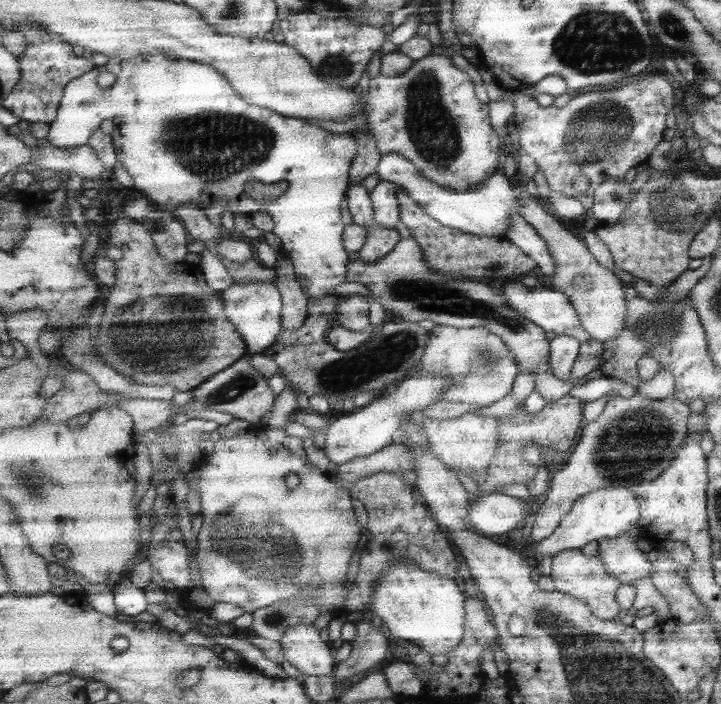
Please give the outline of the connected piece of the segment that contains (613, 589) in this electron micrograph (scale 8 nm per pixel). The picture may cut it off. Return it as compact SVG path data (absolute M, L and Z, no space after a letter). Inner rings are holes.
M581 548L577 550L565 550L561 554L557 554L553 558L553 574L551 574L551 580L555 582L557 586L557 592L563 592L563 594L569 594L581 602L585 602L587 606L591 606L591 612L595 616L599 616L601 620L619 620L619 614L621 614L621 606L617 604L617 592L619 588L623 586L623 582L617 582L617 578L613 578L599 556L585 556L581 552Z

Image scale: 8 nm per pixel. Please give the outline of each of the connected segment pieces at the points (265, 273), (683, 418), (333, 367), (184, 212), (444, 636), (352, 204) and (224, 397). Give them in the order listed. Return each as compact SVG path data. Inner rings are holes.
M229 258L221 260L229 272L229 276L233 278L233 282L239 284L269 284L269 282L277 282L279 274L275 268L265 268L259 260L251 260L251 262L233 262Z
M637 392L633 396L617 394L611 398L601 418L583 428L581 442L575 446L565 468L553 474L551 488L535 514L537 520L531 530L533 544L543 542L557 532L583 496L605 488L637 488L639 484L661 476L671 466L675 452L687 438L689 416L691 412L687 404L673 396L649 400Z
M323 296L319 302L311 300L309 304L309 318L305 324L295 330L279 336L279 340L267 348L263 354L273 358L275 364L281 368L283 378L291 384L299 394L311 396L325 396L331 404L333 402L347 402L355 400L359 394L373 394L379 398L391 384L405 382L415 376L415 368L421 364L421 358L431 342L431 332L427 332L417 322L389 322L383 324L381 330L375 330L375 370L373 370L373 344L367 342L357 352L345 352L345 360L341 362L341 354L333 344L329 344L327 334L331 332L337 316L337 306L341 296ZM389 344L391 344L391 370L389 370ZM357 354L359 354L359 372L357 372Z
M183 206L183 208L175 210L175 216L179 216L179 220L183 222L183 226L189 232L189 236L193 236L193 240L207 242L207 240L213 240L213 238L227 236L221 226L215 226L207 218L205 210L199 210L199 208L193 208L193 206Z
M397 562L377 580L369 616L383 624L387 634L397 640L405 638L405 642L427 650L429 658L439 654L449 656L461 646L467 632L467 598L453 578L441 578L409 562Z
M351 184L347 200L347 208L353 216L353 222L361 228L367 228L367 244L359 252L363 262L379 262L389 252L393 252L395 246L399 246L399 242L403 242L397 230L385 230L375 224L375 204L371 190L367 190L363 184Z
M247 354L243 360L239 360L239 364L233 364L231 368L219 372L217 376L213 376L211 380L207 380L205 384L201 384L199 388L193 390L193 400L191 404L195 408L207 408L207 410L219 410L219 412L227 412L239 420L247 420L249 424L259 426L259 422L265 418L265 414L271 412L271 408L277 402L277 396L273 394L267 378L251 366L251 354Z

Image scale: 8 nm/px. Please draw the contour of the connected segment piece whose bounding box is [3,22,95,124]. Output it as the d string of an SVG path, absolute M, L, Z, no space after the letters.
M21 22L19 32L27 36L27 52L19 56L21 68L23 68L23 80L19 82L19 88L13 88L11 96L3 102L3 108L13 112L21 122L29 124L53 124L55 118L59 116L59 108L63 104L63 96L67 92L67 84L73 84L79 80L79 76L87 76L87 72L95 70L93 58L89 54L77 56L73 52L73 44L67 42L63 36L43 30L37 24L31 22Z

